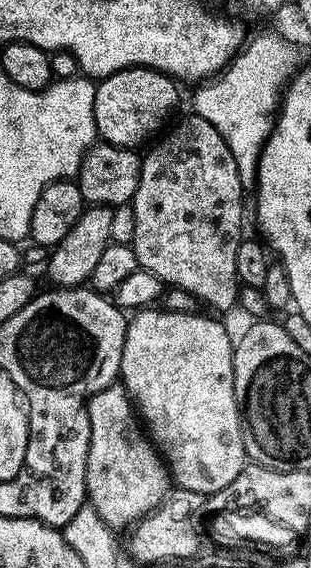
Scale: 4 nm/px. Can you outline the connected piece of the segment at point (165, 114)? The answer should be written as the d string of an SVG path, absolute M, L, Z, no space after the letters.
M132 66L129 69L120 70L111 76L102 79L96 85L95 92L95 126L98 137L112 146L134 149L145 140L150 141L169 120L179 104L178 83L168 74L159 73L155 69L147 69L146 66Z

